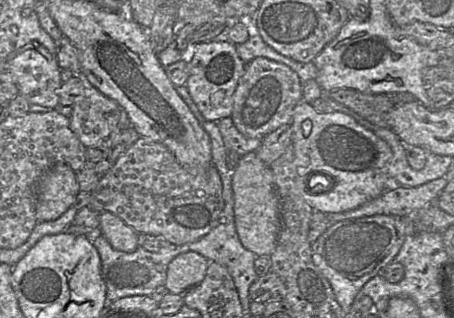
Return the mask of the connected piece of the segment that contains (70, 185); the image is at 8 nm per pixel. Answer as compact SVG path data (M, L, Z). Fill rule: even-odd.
M64 163L53 166L38 185L37 221L53 221L59 218L73 206L79 192L76 172Z

